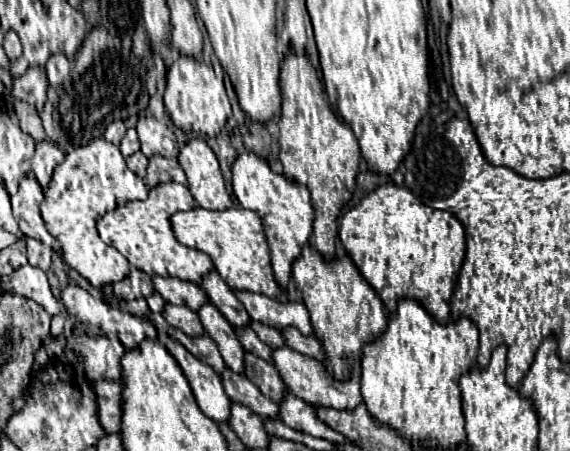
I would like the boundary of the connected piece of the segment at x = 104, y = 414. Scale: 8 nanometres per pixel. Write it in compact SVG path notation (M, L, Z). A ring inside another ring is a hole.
M96 382L94 392L98 396L98 416L102 428L108 434L122 430L122 382Z

